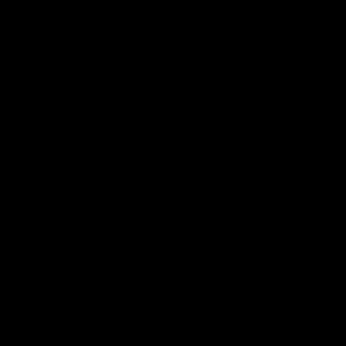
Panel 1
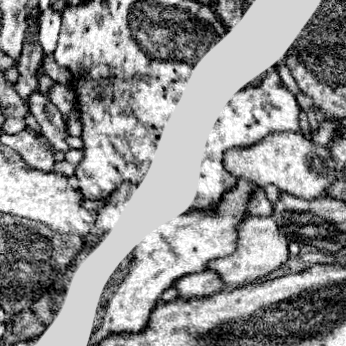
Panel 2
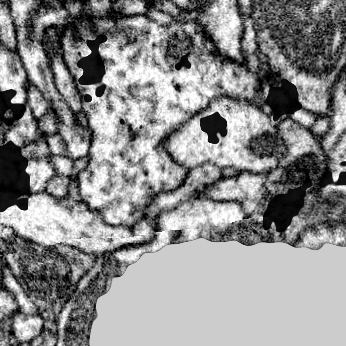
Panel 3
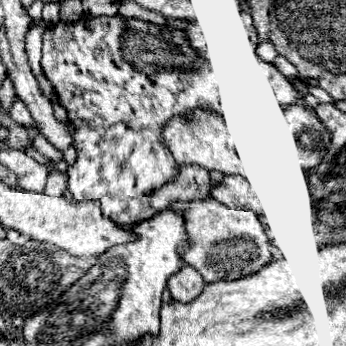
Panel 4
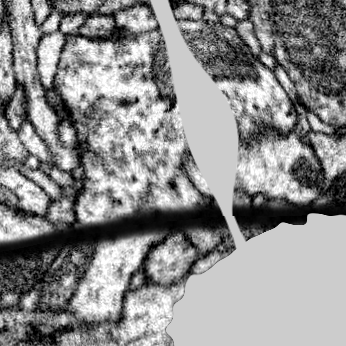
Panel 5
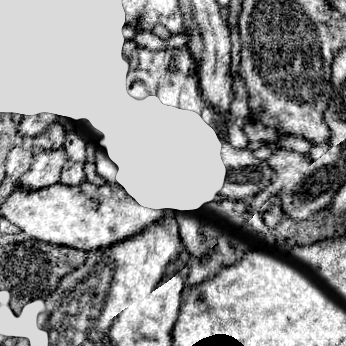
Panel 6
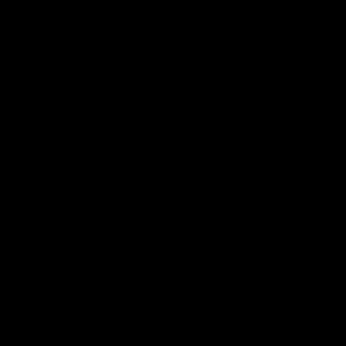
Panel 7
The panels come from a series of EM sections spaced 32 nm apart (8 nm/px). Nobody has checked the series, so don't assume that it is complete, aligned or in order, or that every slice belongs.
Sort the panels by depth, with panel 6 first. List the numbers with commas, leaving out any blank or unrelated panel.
6, 3, 4, 5, 2

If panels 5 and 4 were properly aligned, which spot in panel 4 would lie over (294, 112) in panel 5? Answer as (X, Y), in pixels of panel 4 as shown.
(297, 91)

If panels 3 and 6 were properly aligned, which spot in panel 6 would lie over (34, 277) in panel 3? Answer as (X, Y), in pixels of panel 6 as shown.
(12, 277)

